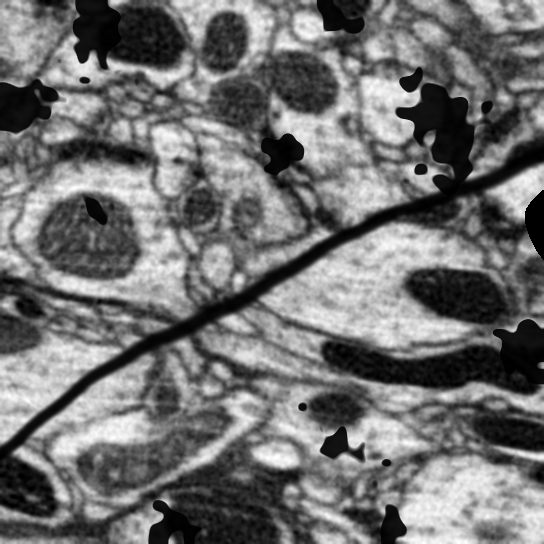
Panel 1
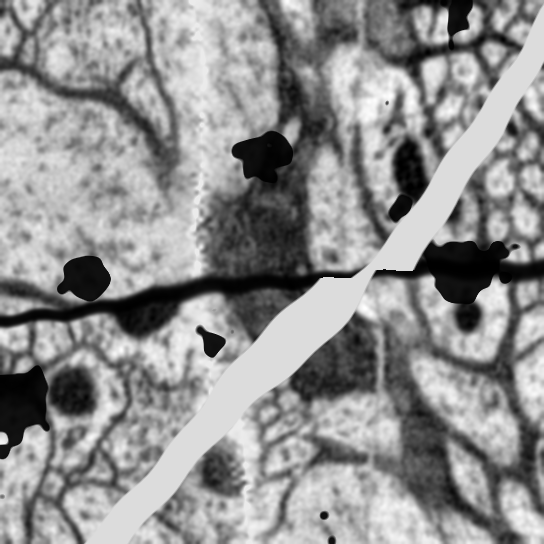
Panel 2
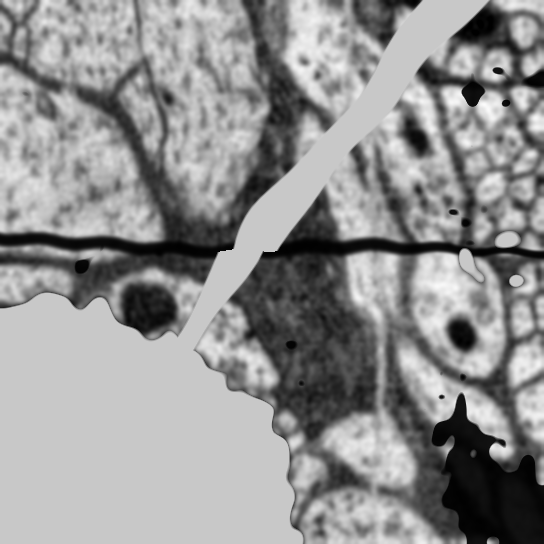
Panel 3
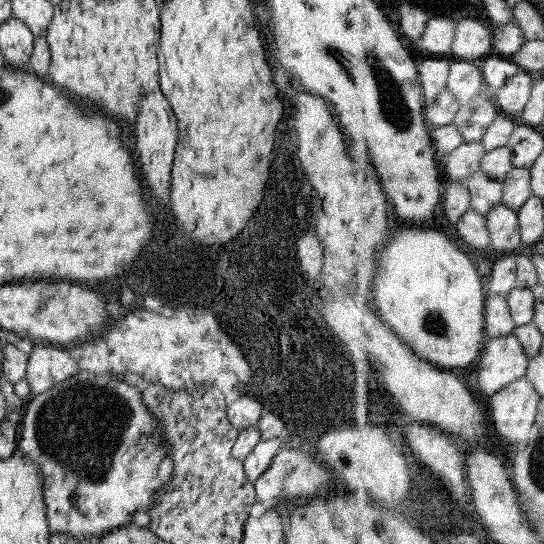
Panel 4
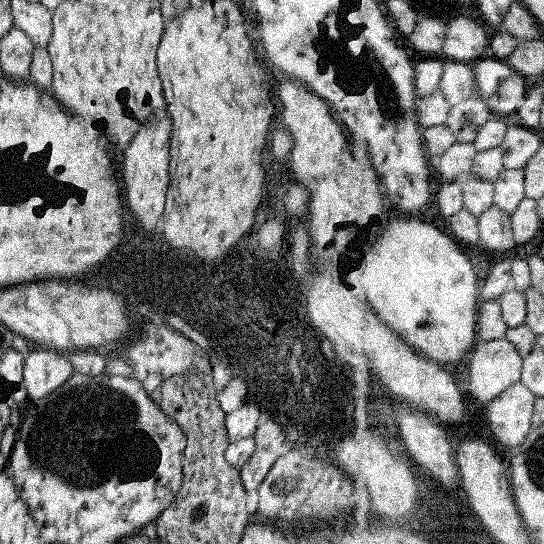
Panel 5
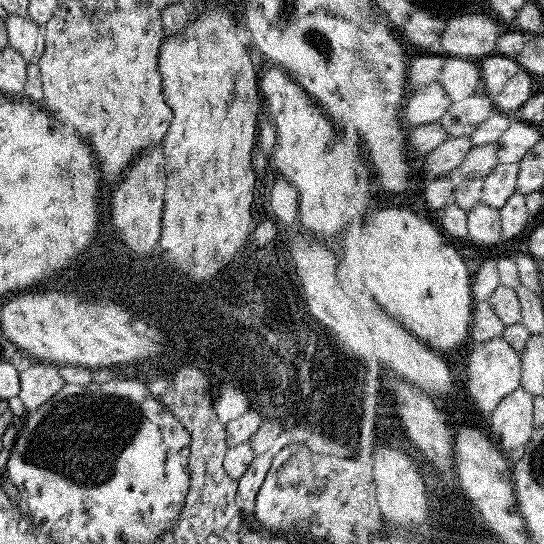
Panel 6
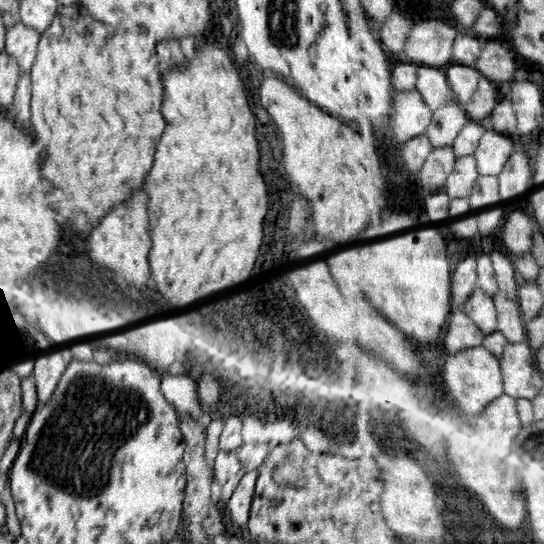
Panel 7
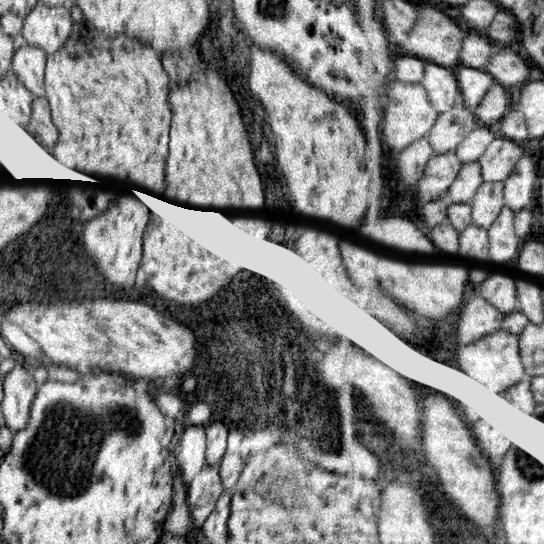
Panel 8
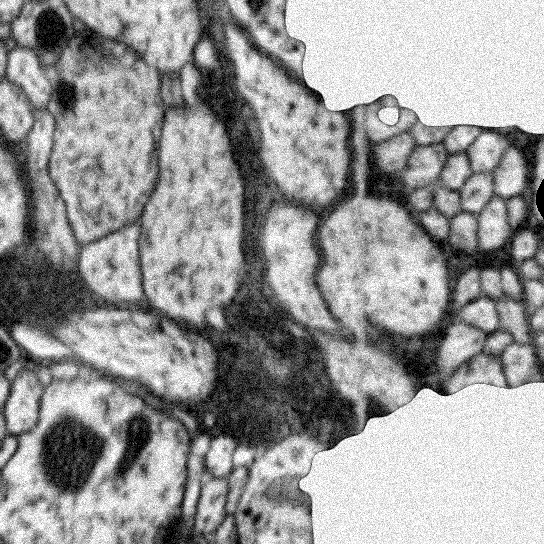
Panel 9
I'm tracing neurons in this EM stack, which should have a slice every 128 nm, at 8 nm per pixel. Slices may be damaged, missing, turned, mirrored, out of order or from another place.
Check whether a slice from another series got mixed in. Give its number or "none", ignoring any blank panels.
1

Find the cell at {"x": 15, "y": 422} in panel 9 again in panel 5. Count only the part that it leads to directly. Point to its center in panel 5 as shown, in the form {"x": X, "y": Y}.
{"x": 45, "y": 370}

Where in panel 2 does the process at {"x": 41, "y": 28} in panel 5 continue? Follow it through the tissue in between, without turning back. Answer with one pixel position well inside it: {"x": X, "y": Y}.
{"x": 29, "y": 5}

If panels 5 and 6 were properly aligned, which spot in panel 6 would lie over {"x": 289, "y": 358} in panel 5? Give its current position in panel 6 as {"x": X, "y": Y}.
{"x": 299, "y": 351}

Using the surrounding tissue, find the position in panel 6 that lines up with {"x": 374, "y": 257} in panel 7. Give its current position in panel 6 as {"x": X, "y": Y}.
{"x": 376, "y": 267}

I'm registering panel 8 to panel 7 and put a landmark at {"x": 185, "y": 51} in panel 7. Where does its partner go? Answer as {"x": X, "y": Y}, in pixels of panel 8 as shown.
{"x": 186, "y": 41}

